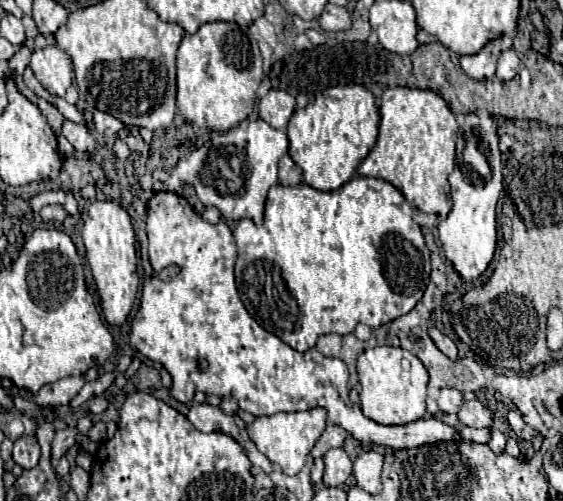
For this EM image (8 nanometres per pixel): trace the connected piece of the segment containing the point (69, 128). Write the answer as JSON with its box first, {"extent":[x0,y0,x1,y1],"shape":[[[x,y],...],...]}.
{"extent":[62,120,96,154],"shape":[[[66,120],[62,134],[68,138],[68,142],[76,148],[78,154],[92,154],[94,148],[96,148],[96,140],[86,126],[80,126],[80,124]]]}

